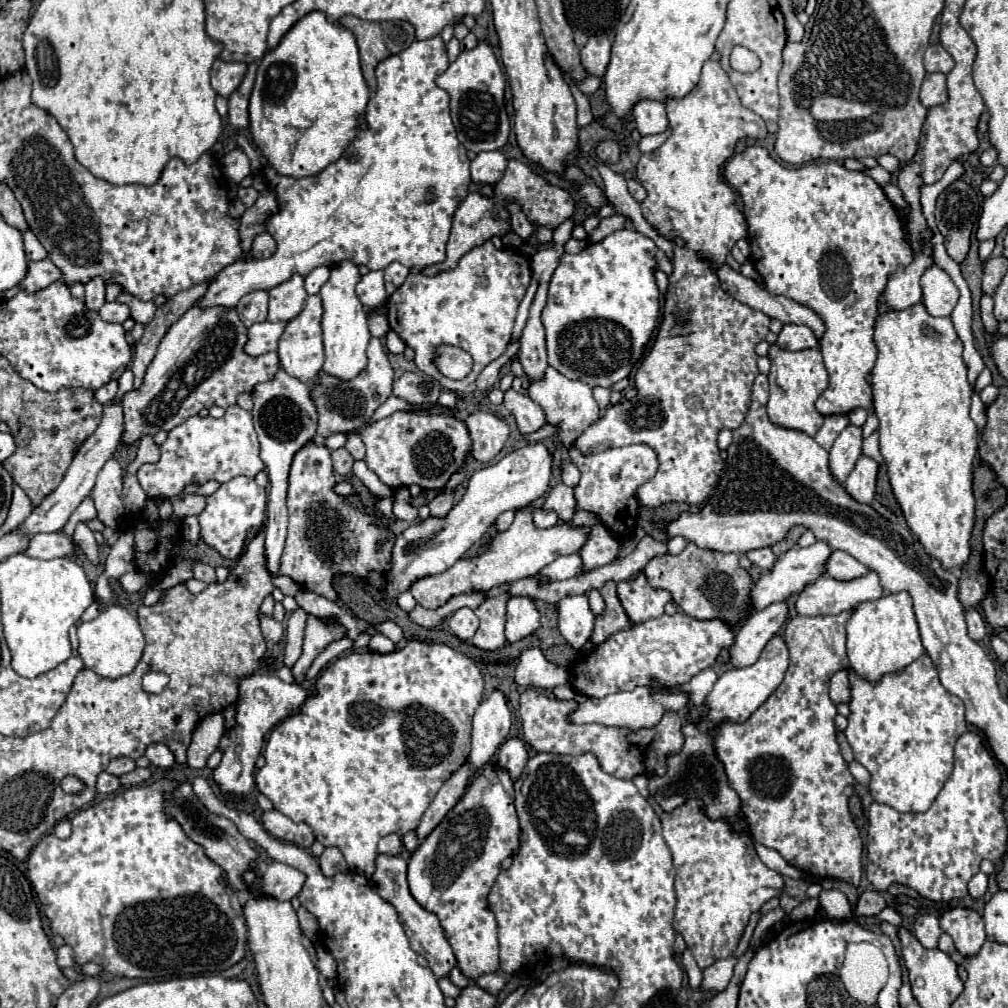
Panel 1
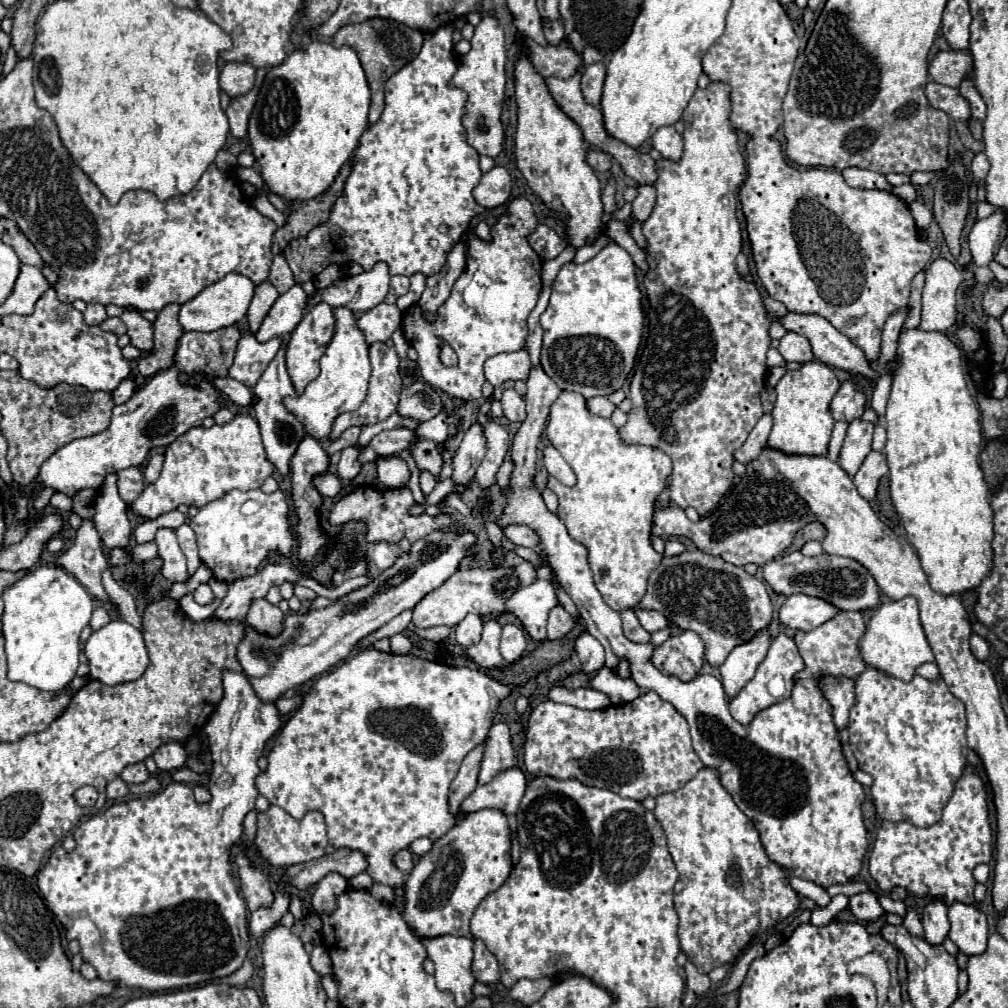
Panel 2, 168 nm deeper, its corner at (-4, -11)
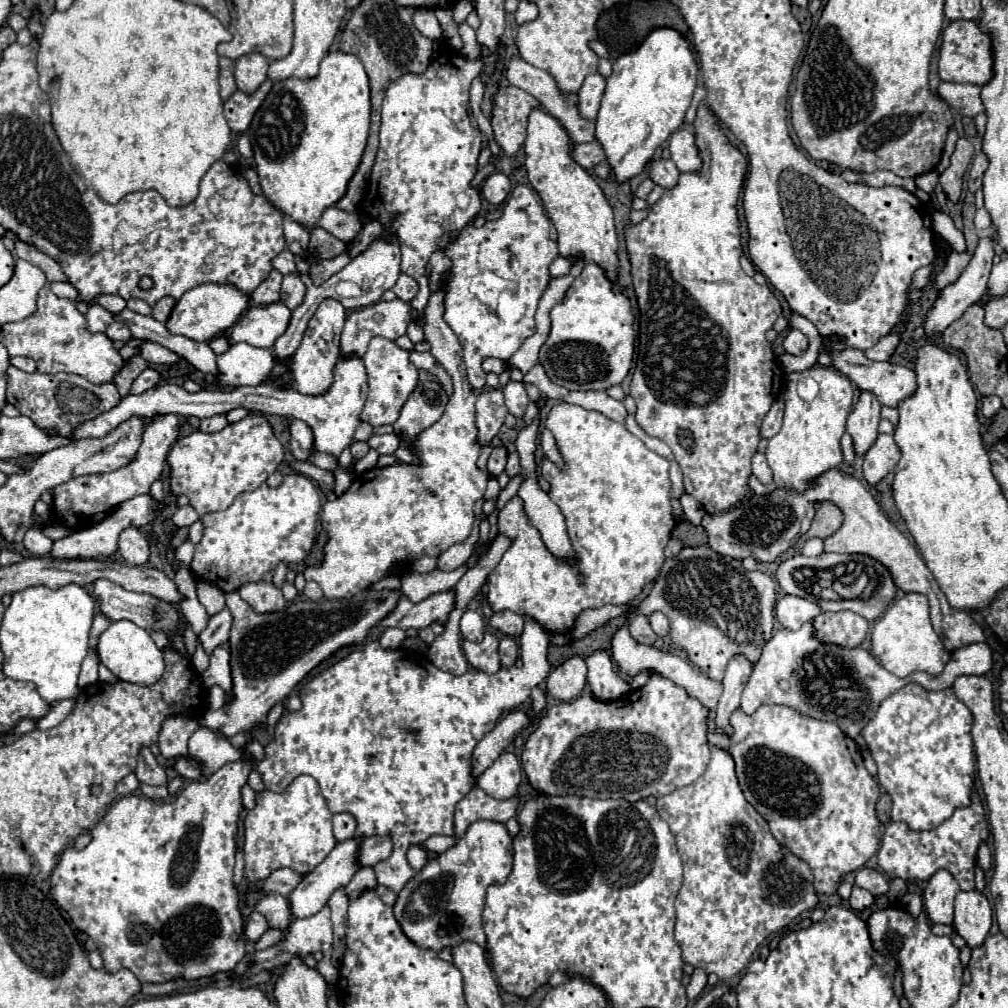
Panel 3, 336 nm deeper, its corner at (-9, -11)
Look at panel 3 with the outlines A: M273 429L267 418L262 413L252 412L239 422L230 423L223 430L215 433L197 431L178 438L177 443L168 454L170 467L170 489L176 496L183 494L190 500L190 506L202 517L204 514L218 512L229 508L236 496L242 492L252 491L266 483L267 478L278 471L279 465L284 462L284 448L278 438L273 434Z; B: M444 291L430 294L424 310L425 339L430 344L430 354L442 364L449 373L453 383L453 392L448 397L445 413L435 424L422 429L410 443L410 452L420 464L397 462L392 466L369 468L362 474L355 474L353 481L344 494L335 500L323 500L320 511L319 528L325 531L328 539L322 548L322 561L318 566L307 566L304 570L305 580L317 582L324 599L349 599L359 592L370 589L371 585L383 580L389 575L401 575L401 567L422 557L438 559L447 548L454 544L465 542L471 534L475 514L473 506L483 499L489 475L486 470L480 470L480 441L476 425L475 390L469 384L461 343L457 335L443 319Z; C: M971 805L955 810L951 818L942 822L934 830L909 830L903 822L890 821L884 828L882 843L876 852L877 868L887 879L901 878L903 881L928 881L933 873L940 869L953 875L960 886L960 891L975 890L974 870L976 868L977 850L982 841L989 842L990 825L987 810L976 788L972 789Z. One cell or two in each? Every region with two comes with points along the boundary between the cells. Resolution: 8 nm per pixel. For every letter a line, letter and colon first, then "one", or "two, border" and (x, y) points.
A: one
B: one
C: one

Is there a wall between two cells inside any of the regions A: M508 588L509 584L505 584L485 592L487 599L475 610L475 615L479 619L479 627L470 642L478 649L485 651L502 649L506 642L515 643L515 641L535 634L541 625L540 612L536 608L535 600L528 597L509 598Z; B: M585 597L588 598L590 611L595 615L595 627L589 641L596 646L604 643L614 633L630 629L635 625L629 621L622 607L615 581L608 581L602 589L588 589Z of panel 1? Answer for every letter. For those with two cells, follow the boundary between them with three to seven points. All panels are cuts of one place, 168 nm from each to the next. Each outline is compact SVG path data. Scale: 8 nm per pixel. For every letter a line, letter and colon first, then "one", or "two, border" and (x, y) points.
A: two, border (509, 598), (505, 606), (503, 631), (506, 641)
B: two, border (599, 589), (605, 607), (602, 614), (595, 616)

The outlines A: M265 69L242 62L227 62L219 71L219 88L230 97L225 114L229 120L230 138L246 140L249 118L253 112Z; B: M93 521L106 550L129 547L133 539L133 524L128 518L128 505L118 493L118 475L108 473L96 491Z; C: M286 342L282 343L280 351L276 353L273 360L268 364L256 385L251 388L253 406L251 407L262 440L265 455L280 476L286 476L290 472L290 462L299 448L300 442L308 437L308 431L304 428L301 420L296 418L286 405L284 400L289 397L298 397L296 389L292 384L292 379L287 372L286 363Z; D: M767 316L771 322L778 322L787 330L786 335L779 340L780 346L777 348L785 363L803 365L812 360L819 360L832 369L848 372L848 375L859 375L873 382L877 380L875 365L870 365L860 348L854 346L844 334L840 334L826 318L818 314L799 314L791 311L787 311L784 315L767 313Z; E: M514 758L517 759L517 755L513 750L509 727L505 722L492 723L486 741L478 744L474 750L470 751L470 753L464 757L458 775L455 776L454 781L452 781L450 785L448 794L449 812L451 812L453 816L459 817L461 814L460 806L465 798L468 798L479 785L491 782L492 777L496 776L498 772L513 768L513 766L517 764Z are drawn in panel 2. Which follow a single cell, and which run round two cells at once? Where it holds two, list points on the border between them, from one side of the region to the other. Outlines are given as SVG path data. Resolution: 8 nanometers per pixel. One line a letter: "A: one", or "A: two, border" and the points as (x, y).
A: two, border (257, 69), (251, 88), (245, 93), (230, 99)
B: one
C: one
D: two, border (787, 331), (801, 333), (809, 342), (815, 359)
E: two, border (485, 742), (477, 775), (478, 785)

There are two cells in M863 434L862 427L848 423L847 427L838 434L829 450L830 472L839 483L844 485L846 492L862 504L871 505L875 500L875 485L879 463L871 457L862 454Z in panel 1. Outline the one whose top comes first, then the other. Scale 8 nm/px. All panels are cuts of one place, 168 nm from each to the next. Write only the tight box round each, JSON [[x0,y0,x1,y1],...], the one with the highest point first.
[[829,423,863,484],[844,455,879,505]]

